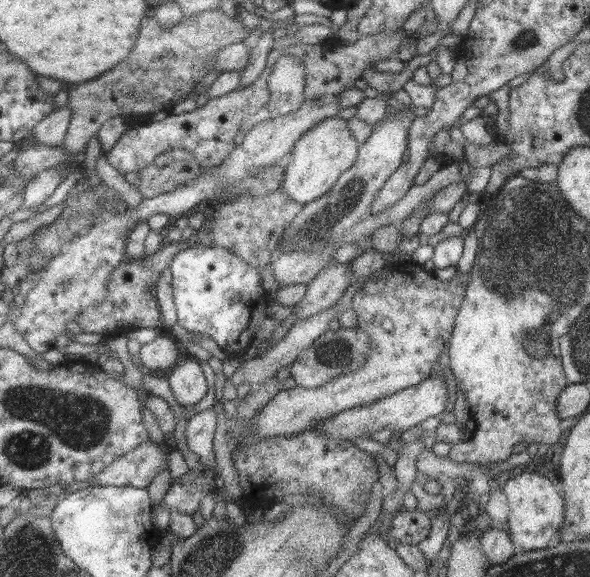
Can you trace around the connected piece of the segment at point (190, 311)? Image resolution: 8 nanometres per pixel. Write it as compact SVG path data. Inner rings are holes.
M198 245L181 250L170 261L173 297L177 310L177 324L189 332L203 332L228 354L241 354L260 335L262 322L269 318L271 298L262 286L262 268L242 262L236 254L224 247Z

